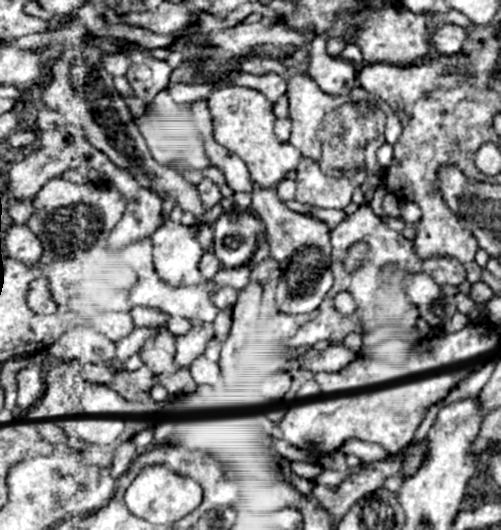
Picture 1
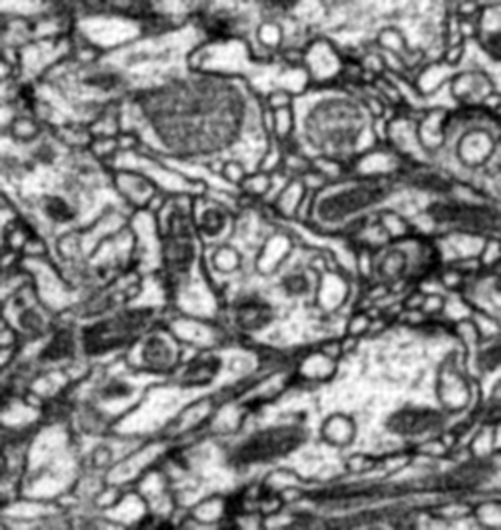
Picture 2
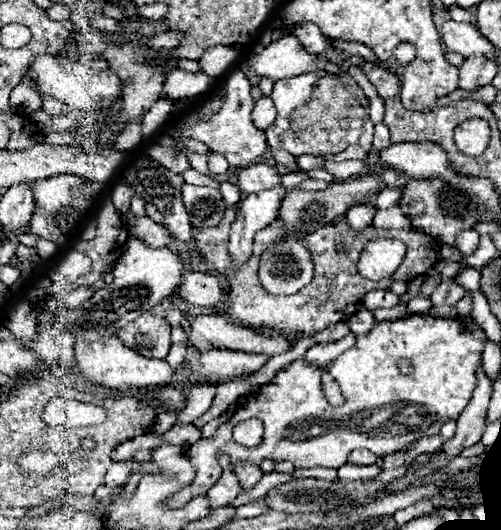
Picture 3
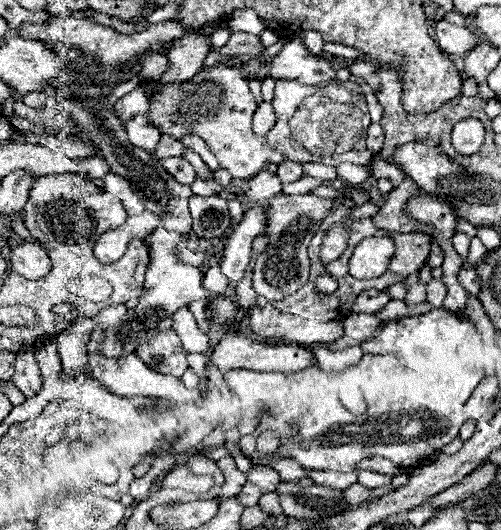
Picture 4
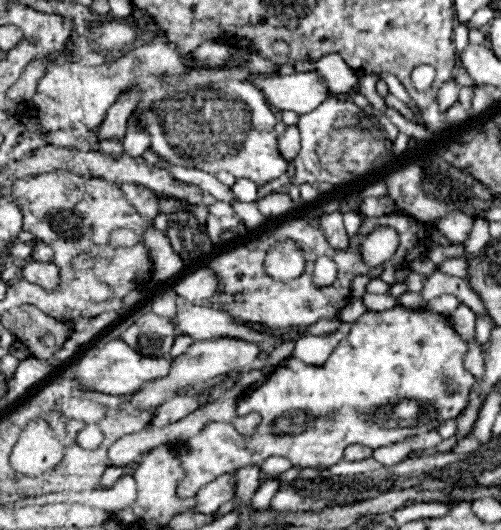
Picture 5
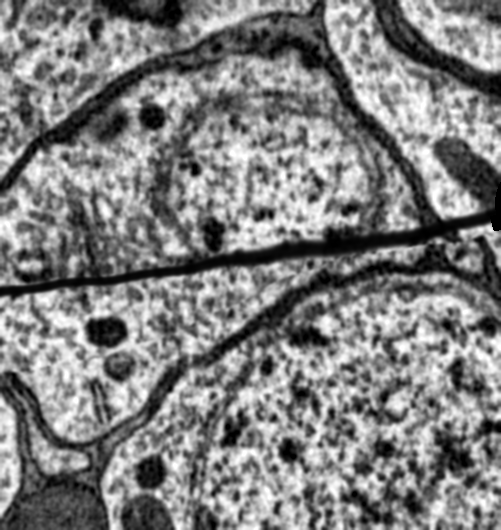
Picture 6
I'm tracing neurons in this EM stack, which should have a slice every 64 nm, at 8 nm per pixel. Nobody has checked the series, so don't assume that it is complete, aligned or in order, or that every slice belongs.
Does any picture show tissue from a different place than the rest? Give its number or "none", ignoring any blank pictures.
6

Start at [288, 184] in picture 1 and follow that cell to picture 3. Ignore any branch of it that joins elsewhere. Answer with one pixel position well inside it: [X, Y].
[257, 178]

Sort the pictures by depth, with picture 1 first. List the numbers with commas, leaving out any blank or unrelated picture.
1, 4, 3, 5, 2

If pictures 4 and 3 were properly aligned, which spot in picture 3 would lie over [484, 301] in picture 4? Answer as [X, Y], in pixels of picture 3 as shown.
[495, 303]

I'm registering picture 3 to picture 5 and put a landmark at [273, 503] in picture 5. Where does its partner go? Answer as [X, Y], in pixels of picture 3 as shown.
[275, 509]

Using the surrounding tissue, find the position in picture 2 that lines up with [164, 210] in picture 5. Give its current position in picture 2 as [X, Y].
[154, 195]

